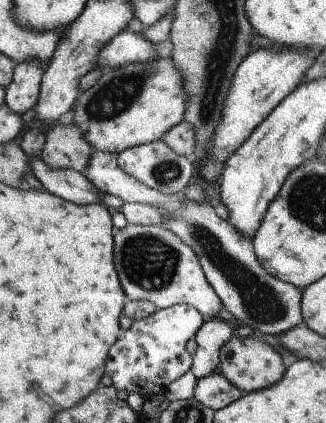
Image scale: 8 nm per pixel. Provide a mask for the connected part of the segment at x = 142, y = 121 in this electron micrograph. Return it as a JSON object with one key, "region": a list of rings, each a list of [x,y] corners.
{"region":[[[158,57],[149,62],[132,62],[103,72],[93,88],[80,93],[73,105],[74,124],[96,149],[103,152],[121,153],[128,148],[149,144],[162,139],[163,135],[178,125],[187,111],[187,91],[185,79],[171,58]]]}

